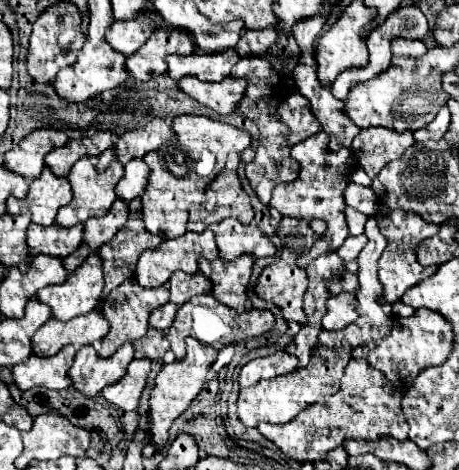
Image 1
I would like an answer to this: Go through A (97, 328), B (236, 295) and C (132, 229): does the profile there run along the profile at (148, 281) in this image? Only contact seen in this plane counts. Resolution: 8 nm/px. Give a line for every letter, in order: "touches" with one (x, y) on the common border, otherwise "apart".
A: apart
B: touches (197, 265)
C: touches (140, 256)

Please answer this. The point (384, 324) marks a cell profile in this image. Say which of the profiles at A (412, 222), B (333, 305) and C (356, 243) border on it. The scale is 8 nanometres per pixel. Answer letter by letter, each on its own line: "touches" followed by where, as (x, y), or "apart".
A: touches (378, 260)
B: touches (355, 308)
C: touches (364, 246)

